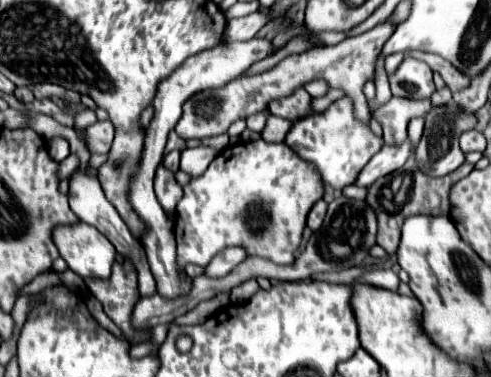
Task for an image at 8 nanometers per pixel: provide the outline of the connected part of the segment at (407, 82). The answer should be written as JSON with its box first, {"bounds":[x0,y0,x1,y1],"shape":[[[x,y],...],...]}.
{"bounds":[389,55,435,99],"shape":[[[411,55],[397,67],[397,71],[389,75],[389,83],[391,83],[393,95],[397,97],[427,99],[435,91],[433,73],[429,65]]]}

